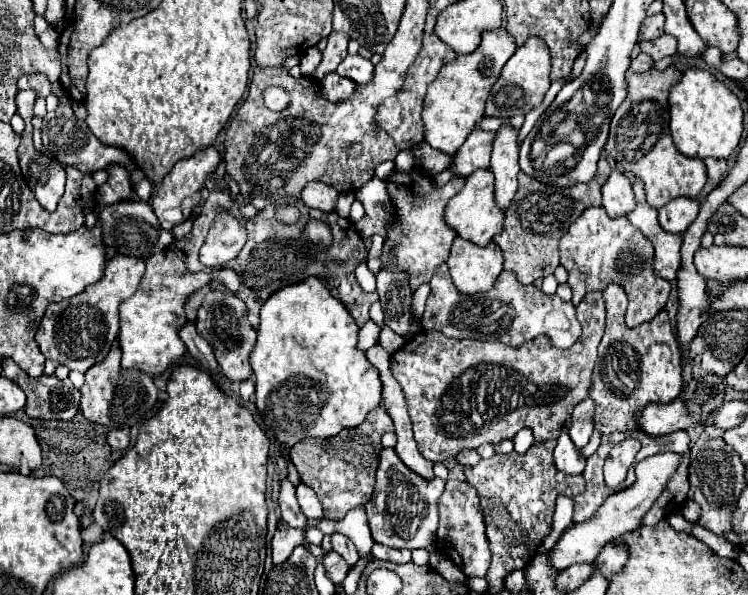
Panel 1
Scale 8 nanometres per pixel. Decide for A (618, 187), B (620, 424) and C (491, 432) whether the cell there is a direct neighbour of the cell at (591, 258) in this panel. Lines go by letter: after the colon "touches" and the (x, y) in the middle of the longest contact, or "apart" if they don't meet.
A: touches (611, 216)
B: touches (626, 305)
C: touches (586, 294)

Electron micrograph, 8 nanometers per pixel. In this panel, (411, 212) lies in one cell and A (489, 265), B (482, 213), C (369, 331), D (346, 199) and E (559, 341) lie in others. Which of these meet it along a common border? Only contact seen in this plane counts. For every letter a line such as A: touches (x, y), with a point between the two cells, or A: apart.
A: touches (450, 250)
B: touches (446, 205)
C: apart
D: apart
E: touches (435, 272)

